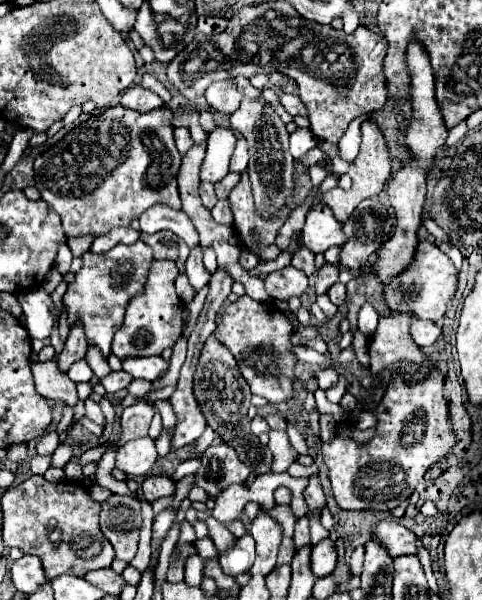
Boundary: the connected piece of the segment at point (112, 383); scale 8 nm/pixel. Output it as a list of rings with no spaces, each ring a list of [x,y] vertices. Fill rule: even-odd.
[[[111,372],[109,376],[105,376],[105,378],[101,378],[101,384],[105,386],[105,390],[109,392],[109,394],[115,394],[115,392],[119,392],[121,388],[127,388],[129,384],[133,382],[133,376],[129,376],[127,372]]]

